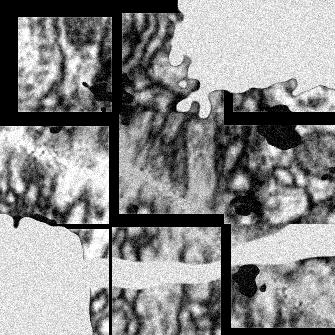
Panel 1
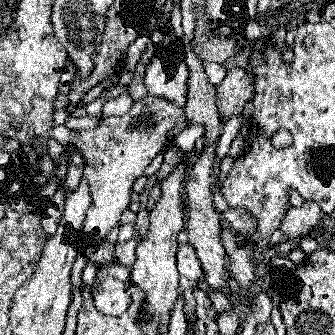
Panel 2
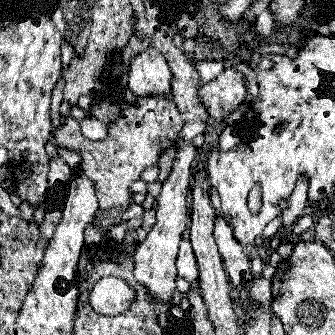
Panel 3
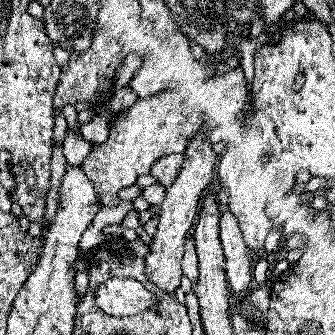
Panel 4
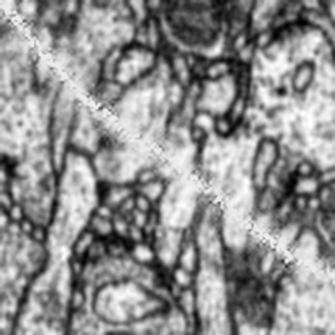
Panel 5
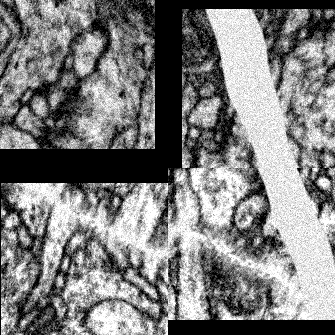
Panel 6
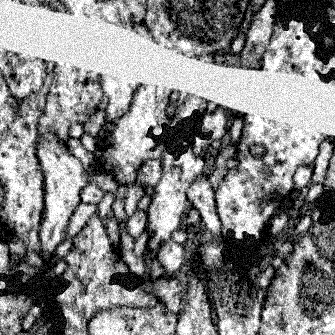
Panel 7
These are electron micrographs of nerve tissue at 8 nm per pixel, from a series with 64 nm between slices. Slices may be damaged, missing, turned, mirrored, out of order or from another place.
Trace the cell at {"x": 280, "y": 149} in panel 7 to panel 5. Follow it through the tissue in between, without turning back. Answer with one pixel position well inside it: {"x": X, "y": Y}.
{"x": 314, "y": 126}

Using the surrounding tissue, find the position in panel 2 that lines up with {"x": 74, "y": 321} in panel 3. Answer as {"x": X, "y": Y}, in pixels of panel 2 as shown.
{"x": 71, "y": 315}

